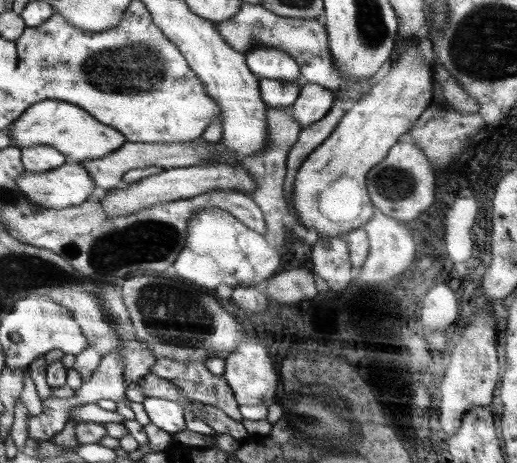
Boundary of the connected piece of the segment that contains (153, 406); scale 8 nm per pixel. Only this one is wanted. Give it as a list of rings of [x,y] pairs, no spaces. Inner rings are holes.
[[[148,398],[141,402],[149,419],[158,428],[175,434],[186,429],[184,409],[173,400]]]

